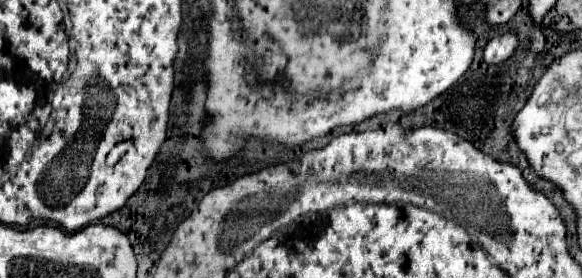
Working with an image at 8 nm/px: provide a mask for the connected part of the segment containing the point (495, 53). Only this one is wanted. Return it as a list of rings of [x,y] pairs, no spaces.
[[[505,33],[501,37],[493,37],[483,49],[483,61],[487,65],[501,65],[507,61],[517,47],[517,37],[513,33]]]

